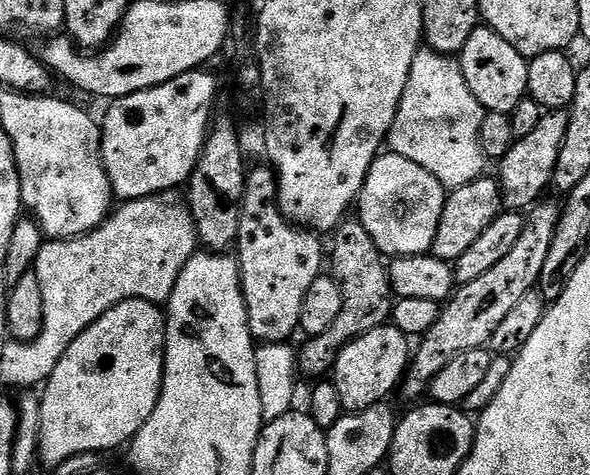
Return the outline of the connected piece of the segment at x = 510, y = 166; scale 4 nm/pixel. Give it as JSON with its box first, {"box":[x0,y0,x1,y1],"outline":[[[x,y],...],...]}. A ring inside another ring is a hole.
{"box":[499,109,569,212],"outline":[[[568,109],[551,110],[542,113],[539,124],[528,136],[516,139],[511,152],[499,159],[501,174],[501,201],[504,209],[509,212],[525,212],[542,201],[541,194],[550,189],[555,164],[559,160],[559,148],[563,144],[563,136],[569,123]]]}

